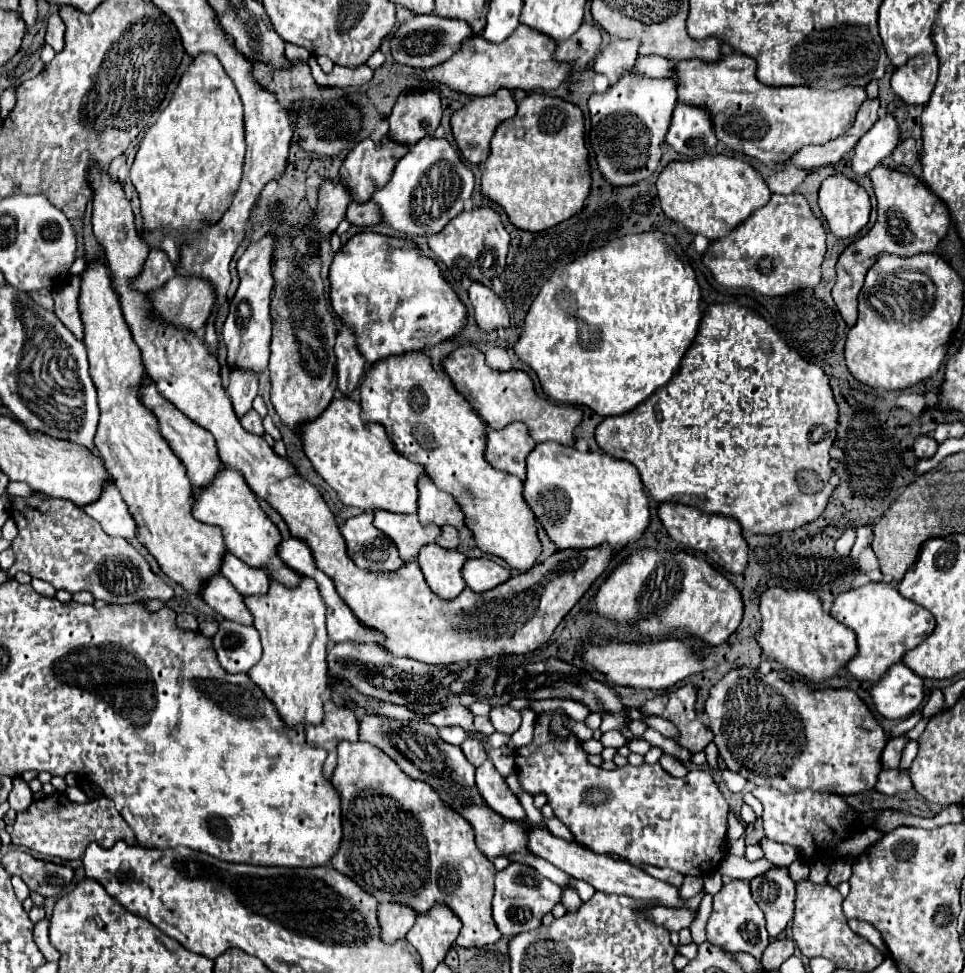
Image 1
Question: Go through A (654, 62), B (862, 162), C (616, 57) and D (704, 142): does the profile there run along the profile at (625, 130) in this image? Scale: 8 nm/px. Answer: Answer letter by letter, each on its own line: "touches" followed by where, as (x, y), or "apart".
A: touches (650, 76)
B: apart
C: touches (620, 78)
D: touches (670, 121)

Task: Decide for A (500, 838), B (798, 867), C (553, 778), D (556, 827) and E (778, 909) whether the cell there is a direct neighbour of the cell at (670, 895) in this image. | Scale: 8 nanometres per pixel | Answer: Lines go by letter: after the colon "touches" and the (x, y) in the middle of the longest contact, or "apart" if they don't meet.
A: touches (527, 842)
B: apart
C: touches (608, 854)
D: touches (560, 837)
E: apart

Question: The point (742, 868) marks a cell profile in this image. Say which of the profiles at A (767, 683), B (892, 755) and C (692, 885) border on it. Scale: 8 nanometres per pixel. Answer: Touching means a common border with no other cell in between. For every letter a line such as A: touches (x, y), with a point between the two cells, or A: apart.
A: apart
B: apart
C: apart

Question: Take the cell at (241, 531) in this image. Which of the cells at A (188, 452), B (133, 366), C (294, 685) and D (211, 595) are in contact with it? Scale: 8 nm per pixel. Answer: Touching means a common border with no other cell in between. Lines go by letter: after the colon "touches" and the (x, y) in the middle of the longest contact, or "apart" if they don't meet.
A: touches (212, 482)
B: touches (208, 523)
C: touches (285, 584)
D: apart

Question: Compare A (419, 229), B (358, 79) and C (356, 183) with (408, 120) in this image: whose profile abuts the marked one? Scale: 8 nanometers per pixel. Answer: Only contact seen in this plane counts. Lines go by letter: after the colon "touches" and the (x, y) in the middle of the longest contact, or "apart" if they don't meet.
A: touches (420, 139)
B: apart
C: touches (399, 142)

